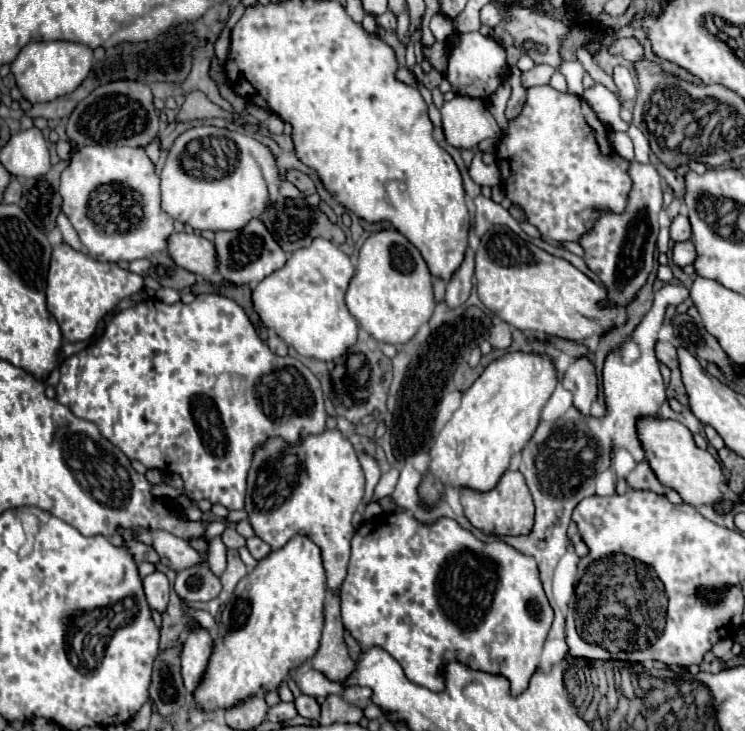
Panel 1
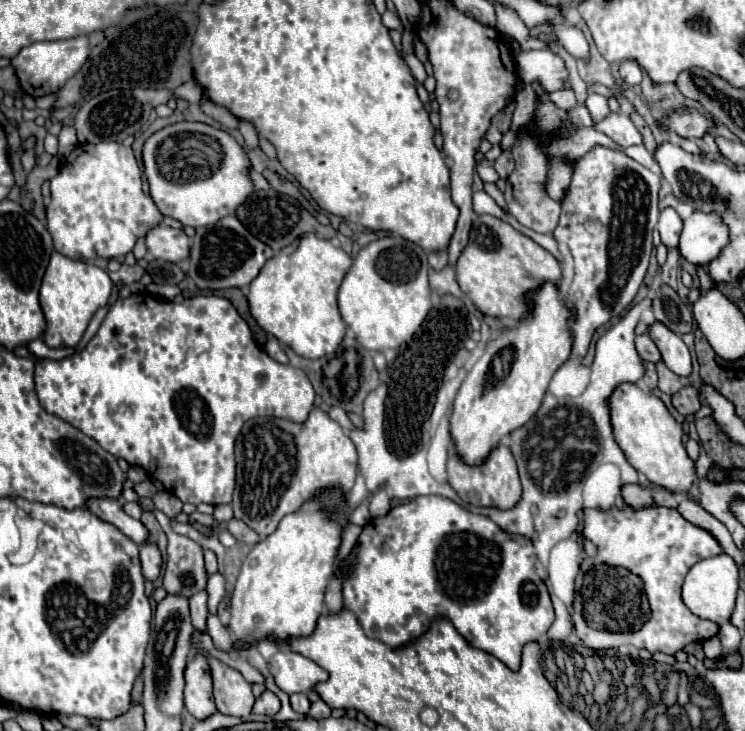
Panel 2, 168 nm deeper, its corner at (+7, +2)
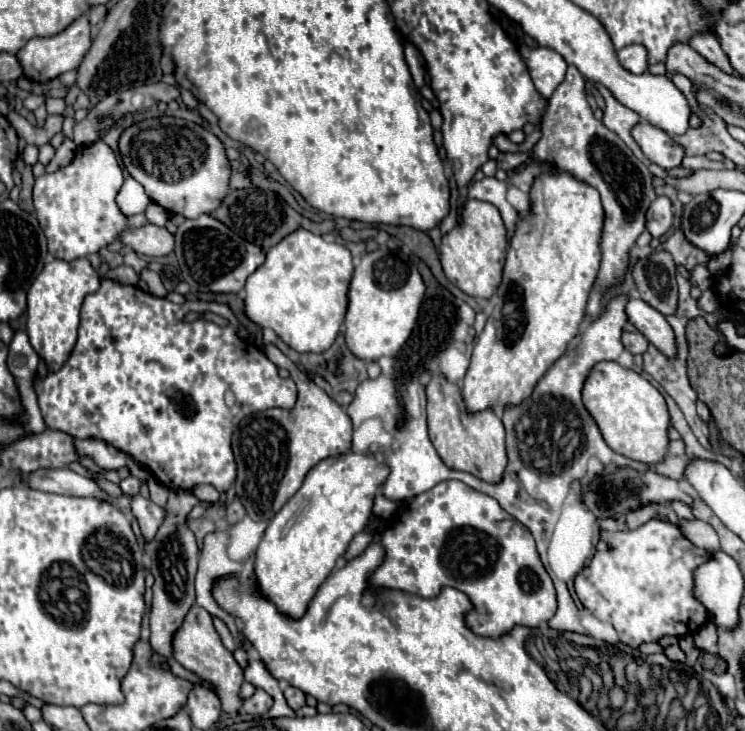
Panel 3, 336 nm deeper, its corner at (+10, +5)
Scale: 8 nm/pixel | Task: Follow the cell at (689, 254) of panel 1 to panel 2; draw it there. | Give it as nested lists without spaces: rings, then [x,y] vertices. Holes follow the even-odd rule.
[[[693,212],[683,226],[679,252],[691,264],[709,264],[729,244],[729,226],[717,212]]]

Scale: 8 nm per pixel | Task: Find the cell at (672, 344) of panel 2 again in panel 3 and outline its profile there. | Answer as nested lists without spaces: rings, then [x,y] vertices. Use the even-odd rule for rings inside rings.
[[[630,299],[626,305],[628,321],[652,343],[664,357],[676,357],[676,337],[662,313],[658,313],[654,307],[644,303],[642,299]]]

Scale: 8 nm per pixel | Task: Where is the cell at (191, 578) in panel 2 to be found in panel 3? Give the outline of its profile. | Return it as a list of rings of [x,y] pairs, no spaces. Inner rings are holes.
[[[133,476],[123,479],[119,484],[122,491],[129,496],[140,494],[141,485],[142,481]]]

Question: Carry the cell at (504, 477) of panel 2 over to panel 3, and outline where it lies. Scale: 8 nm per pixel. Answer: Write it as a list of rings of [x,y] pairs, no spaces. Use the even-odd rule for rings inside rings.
[[[432,377],[428,387],[428,427],[430,439],[442,457],[442,461],[450,469],[466,471],[486,483],[496,483],[504,477],[504,469],[508,465],[506,457],[506,433],[502,421],[496,417],[494,411],[482,411],[468,415],[464,411],[464,401],[460,389],[448,383],[444,377]]]

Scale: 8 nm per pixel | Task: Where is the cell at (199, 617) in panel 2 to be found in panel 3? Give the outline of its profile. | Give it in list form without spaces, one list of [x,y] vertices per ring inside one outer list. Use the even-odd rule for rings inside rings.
[[[194,605],[190,609],[190,613],[186,615],[182,627],[176,631],[176,635],[174,635],[174,659],[182,667],[190,669],[192,673],[196,673],[200,679],[208,681],[216,689],[224,713],[234,715],[240,711],[240,707],[244,703],[244,699],[240,697],[240,685],[244,683],[244,671],[236,663],[236,659],[232,657],[232,653],[222,645],[216,629],[212,625],[212,617],[204,607]]]

